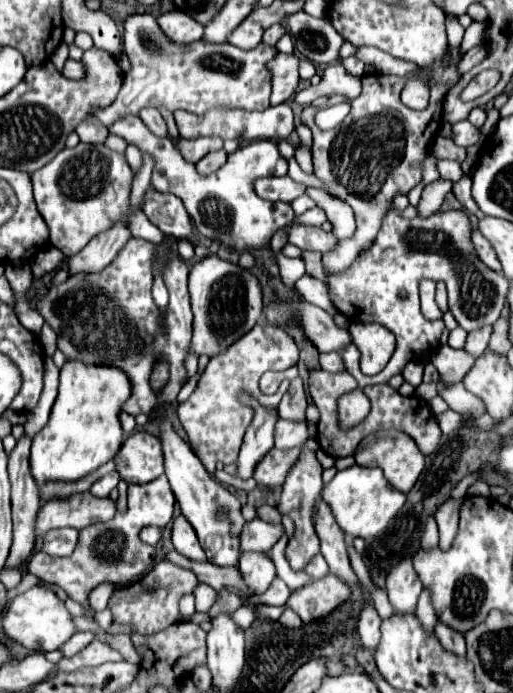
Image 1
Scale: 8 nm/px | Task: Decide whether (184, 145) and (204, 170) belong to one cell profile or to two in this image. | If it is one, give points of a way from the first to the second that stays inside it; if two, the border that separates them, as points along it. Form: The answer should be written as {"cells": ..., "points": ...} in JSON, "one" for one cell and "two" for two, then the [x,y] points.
{"cells":"two","points":[[196,165],[196,163],[199,160],[201,160],[203,156],[206,156],[209,152],[224,149]]}

